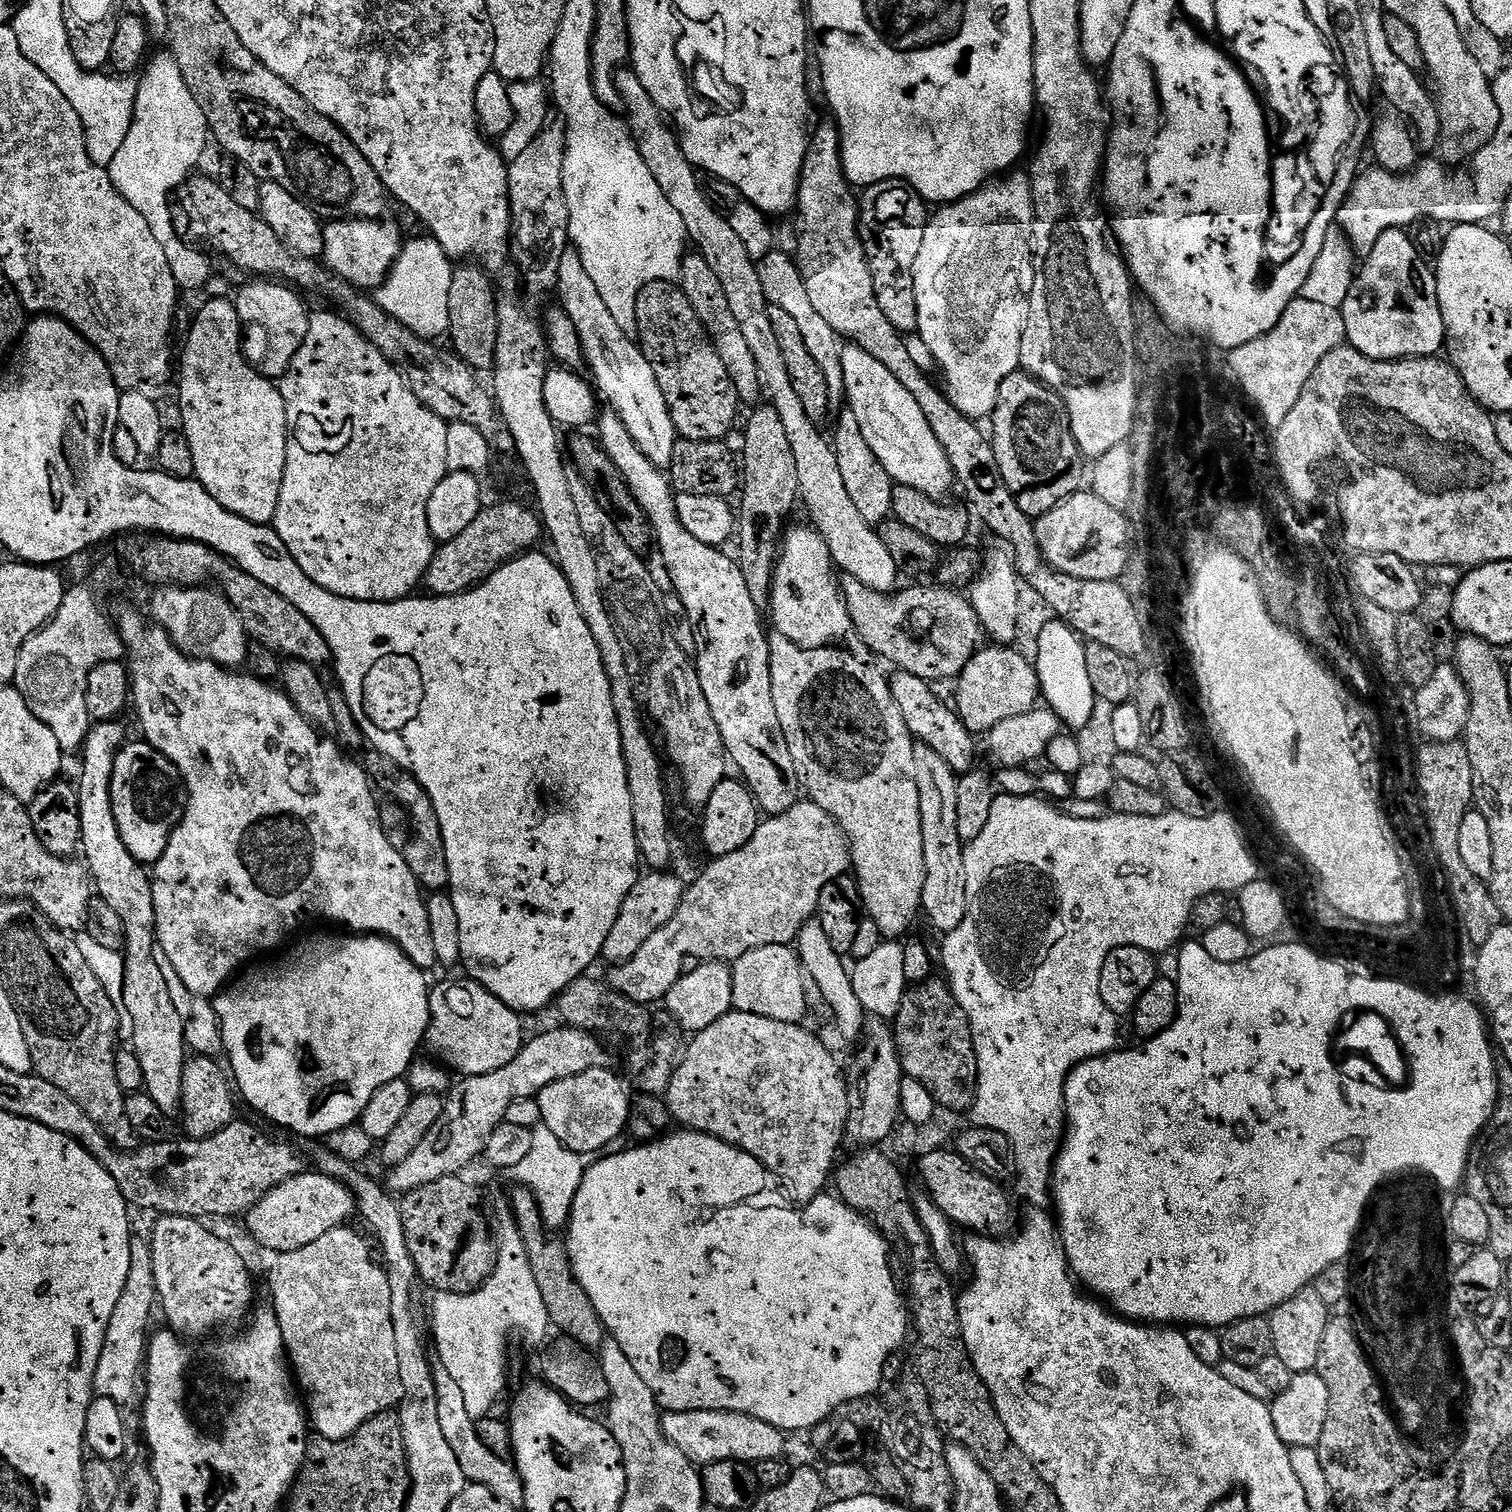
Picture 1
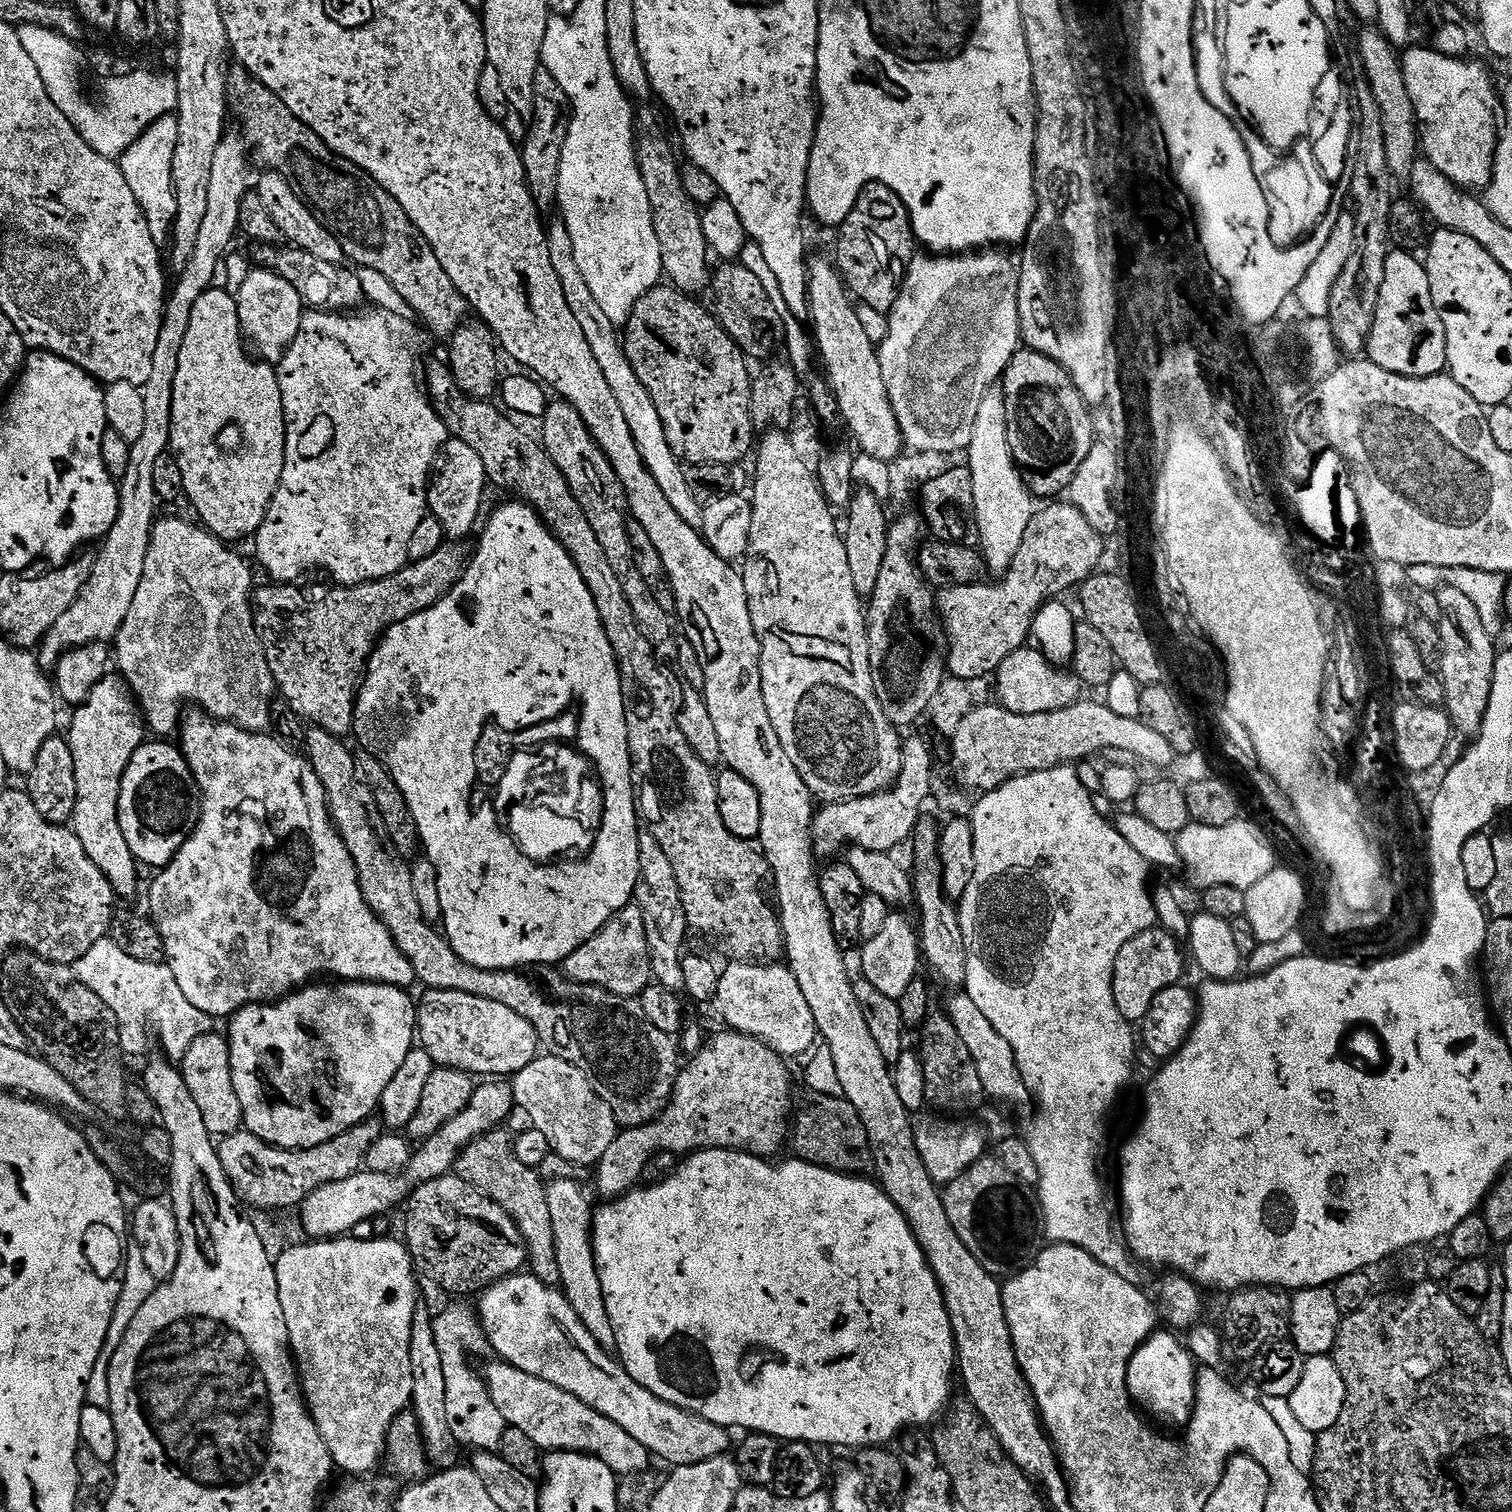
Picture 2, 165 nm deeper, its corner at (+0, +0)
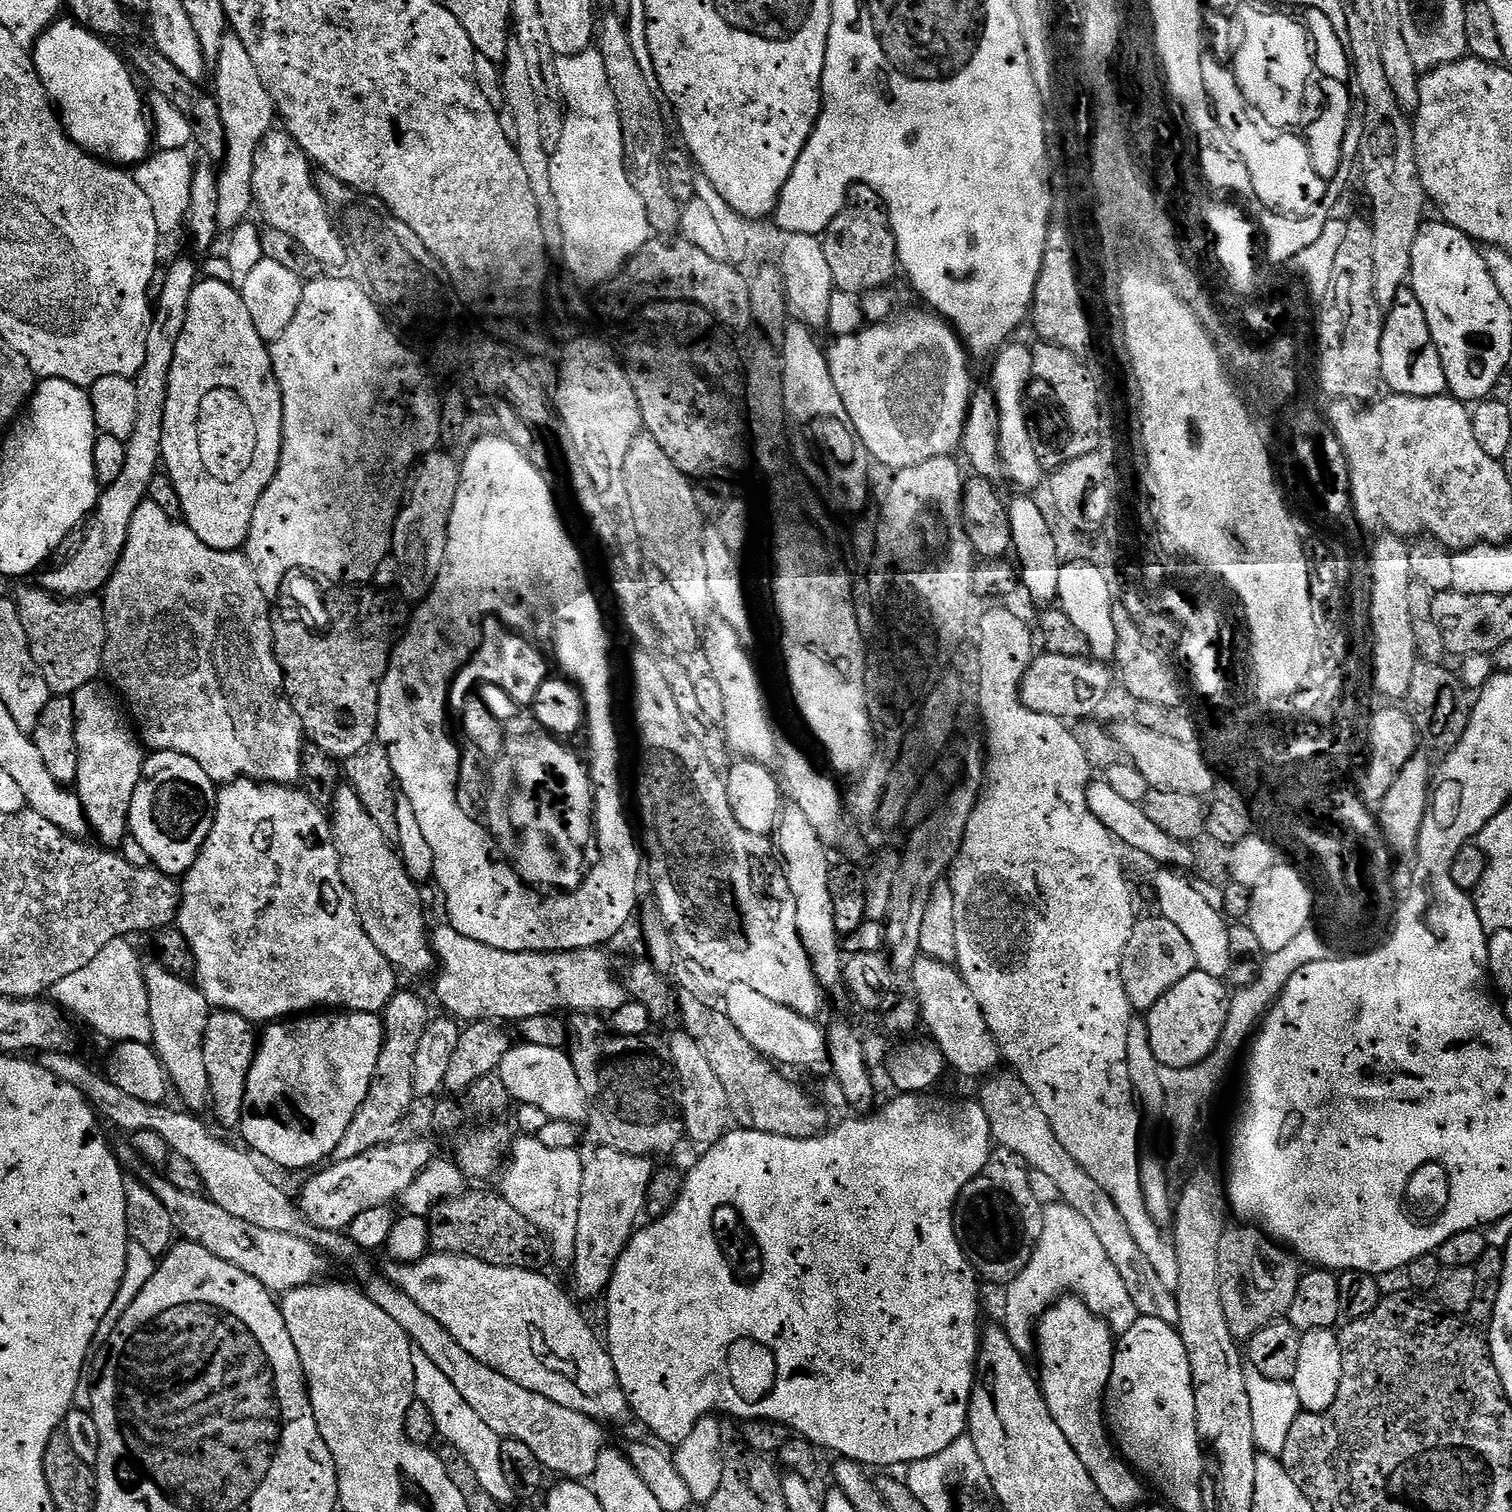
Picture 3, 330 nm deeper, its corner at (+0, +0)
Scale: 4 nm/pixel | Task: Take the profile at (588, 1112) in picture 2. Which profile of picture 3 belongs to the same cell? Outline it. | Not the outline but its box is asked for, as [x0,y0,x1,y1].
[498,1043,588,1126]

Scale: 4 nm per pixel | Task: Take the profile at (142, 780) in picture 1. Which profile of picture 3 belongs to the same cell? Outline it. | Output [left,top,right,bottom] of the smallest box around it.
[128,752,217,878]

